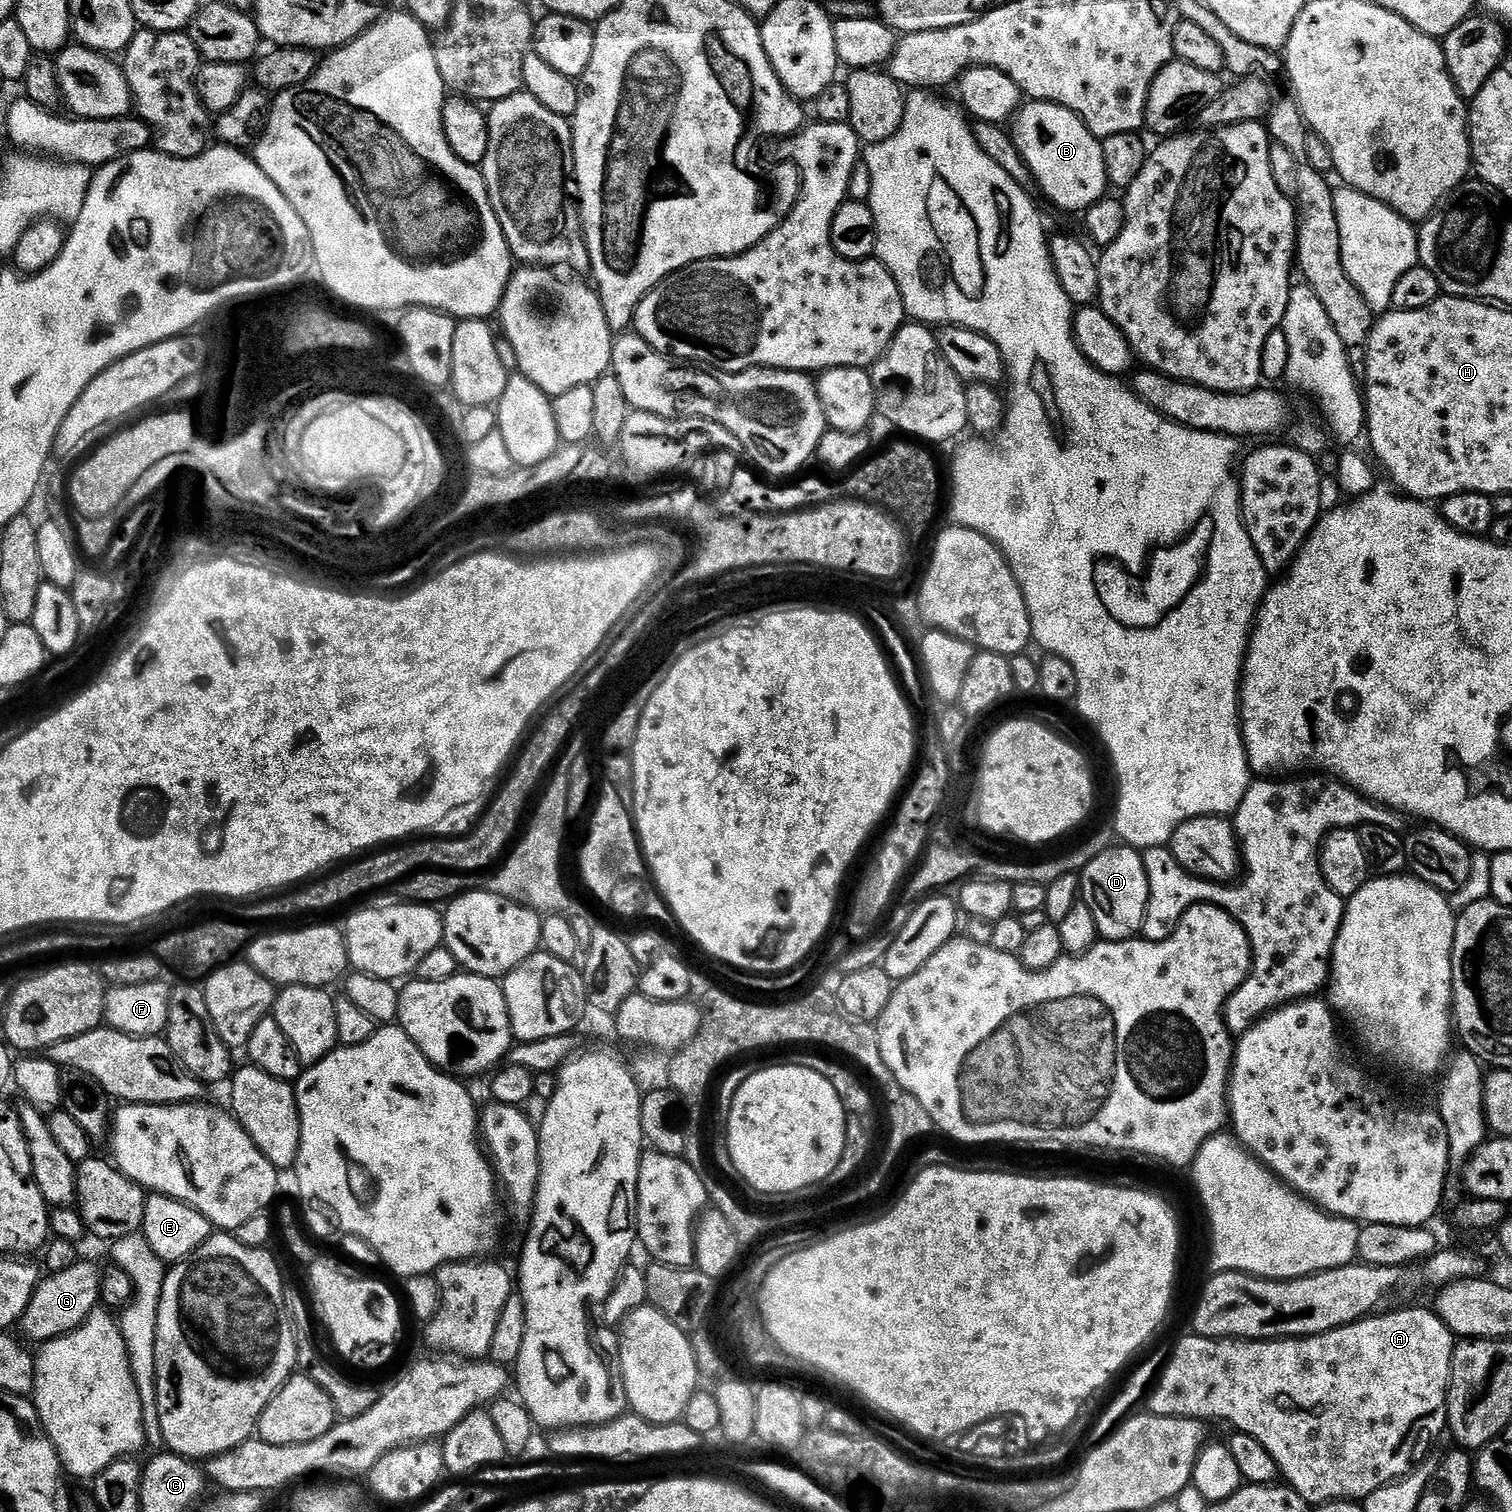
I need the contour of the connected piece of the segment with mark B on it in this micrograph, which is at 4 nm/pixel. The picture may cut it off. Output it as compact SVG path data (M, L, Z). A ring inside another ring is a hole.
M1032 100L1016 113L1010 131L1027 171L1050 203L1057 204L1064 212L1080 214L1105 199L1104 191L1109 191L1110 185L1100 140L1073 112L1045 100Z

